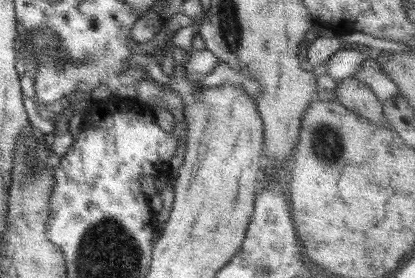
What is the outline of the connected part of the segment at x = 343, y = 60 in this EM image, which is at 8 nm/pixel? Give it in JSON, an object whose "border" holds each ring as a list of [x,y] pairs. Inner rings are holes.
{"border":[[[361,46],[352,50],[338,50],[330,60],[326,62],[326,76],[343,79],[352,77],[366,59],[375,57],[376,51],[372,48]]]}

